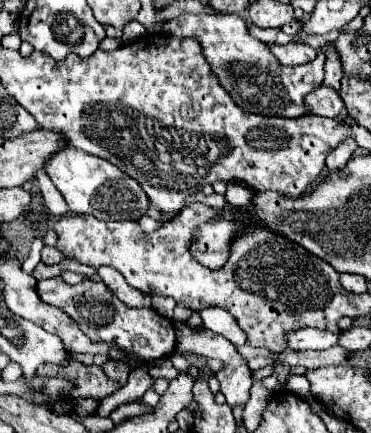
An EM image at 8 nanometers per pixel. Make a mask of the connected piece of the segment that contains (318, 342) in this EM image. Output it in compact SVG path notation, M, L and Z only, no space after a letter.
M302 328L288 334L288 346L294 350L326 350L338 344L338 334L320 332L318 328Z

